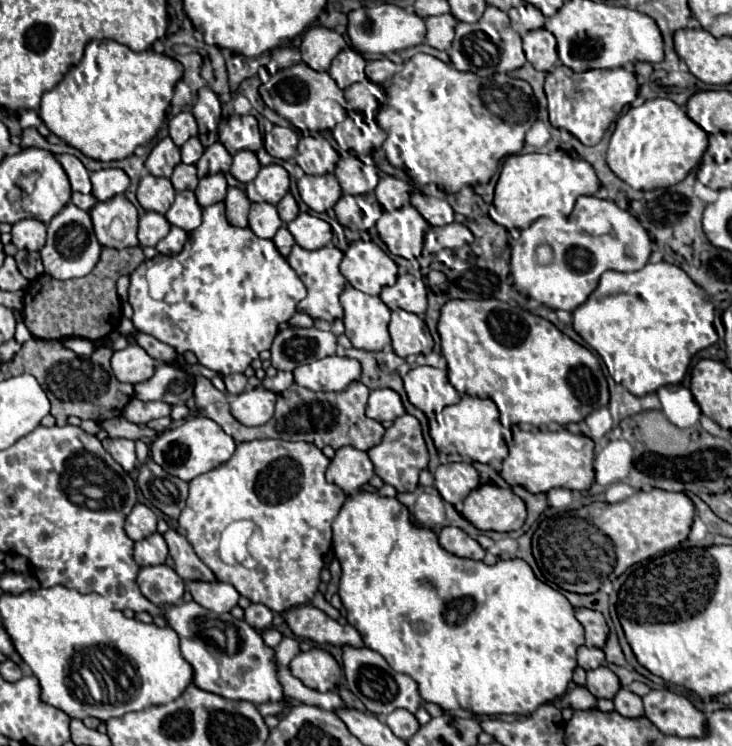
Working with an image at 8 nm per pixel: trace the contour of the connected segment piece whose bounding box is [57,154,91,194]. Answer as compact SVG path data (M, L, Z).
M59 154L57 160L61 162L63 170L67 172L67 178L71 182L71 188L81 194L91 194L91 182L89 182L89 172L85 166L79 162L79 158L71 154Z

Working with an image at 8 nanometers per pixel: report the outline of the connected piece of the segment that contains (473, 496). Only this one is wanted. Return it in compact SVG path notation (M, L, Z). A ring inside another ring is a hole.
M483 484L475 488L467 496L461 514L475 528L495 532L519 530L527 518L523 500L509 488L495 484Z

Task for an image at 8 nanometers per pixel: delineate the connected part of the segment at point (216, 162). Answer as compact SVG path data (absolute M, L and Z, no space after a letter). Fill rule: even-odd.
M215 142L205 150L205 154L199 158L199 162L195 166L197 166L199 178L205 178L207 174L219 174L219 172L225 174L231 168L231 156L223 144Z

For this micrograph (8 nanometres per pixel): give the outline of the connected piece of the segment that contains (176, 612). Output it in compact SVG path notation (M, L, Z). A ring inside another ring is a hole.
M197 602L173 604L167 608L165 618L179 636L181 654L193 668L193 684L197 688L229 700L249 700L253 704L283 698L283 686L277 676L279 664L275 660L275 650L267 646L263 636L255 628L247 626L245 620L235 620L231 614L215 614ZM225 632L231 632L231 654L225 646Z

